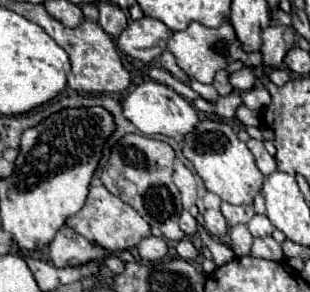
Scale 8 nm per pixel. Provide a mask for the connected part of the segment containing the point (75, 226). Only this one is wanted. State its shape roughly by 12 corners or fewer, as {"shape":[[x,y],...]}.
{"shape":[[103,185],[65,225],[103,249],[149,237],[149,223]]}

